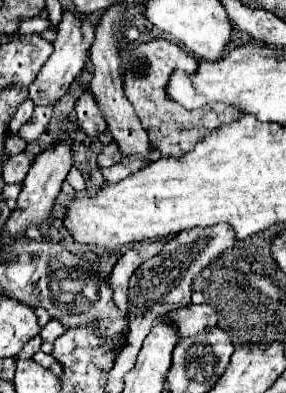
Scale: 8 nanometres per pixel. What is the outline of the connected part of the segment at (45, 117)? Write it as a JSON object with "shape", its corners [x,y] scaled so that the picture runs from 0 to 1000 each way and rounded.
{"shape":[[[147,267],[140,272],[119,272],[112,303],[91,318],[77,318],[77,328],[63,333],[63,349],[84,354],[91,364],[126,359],[161,333],[175,298],[182,298],[182,272],[175,267],[168,272],[147,272]]]}

